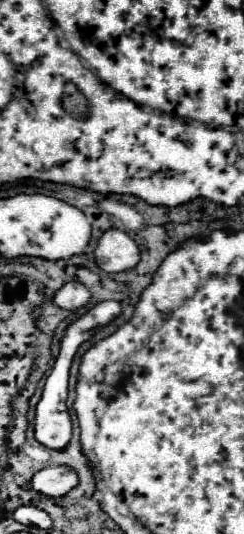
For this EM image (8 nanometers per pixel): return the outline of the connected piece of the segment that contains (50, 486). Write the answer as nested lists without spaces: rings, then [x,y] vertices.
[[[53,465],[37,471],[31,479],[31,489],[47,497],[63,497],[77,485],[77,473],[63,465]]]

